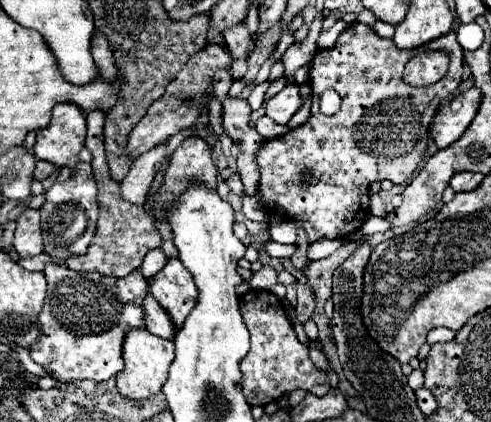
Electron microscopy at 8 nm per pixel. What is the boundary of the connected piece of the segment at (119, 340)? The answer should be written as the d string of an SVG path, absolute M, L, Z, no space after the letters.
M49 262L43 268L47 278L47 296L43 306L43 336L31 348L31 358L53 374L59 382L71 382L77 378L89 378L103 382L115 378L123 370L123 336L135 328L145 328L143 300L149 294L149 282L141 274L141 268L133 270L127 278L111 278L99 272L75 272L61 264Z

